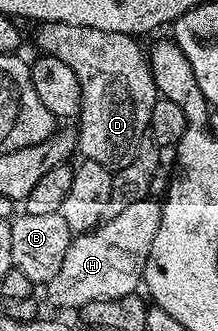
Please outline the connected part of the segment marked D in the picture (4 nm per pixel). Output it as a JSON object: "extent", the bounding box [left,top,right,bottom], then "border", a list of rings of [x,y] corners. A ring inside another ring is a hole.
{"extent":[35,22,157,172],"border":[[[45,22],[36,30],[39,31],[35,34],[35,42],[40,46],[40,51],[42,51],[43,54],[51,54],[57,60],[69,64],[69,68],[73,68],[73,72],[81,84],[81,104],[83,107],[80,108],[77,119],[77,133],[79,136],[79,144],[77,147],[78,153],[82,155],[83,158],[88,158],[97,164],[106,166],[107,169],[112,172],[125,168],[129,164],[133,164],[133,160],[137,156],[139,144],[148,133],[149,116],[153,116],[153,104],[157,97],[153,76],[151,75],[151,66],[148,62],[148,55],[145,53],[145,50],[139,47],[140,39],[129,34],[122,34],[121,32],[105,32],[101,28],[87,28],[85,26],[67,24],[65,22]]]}

